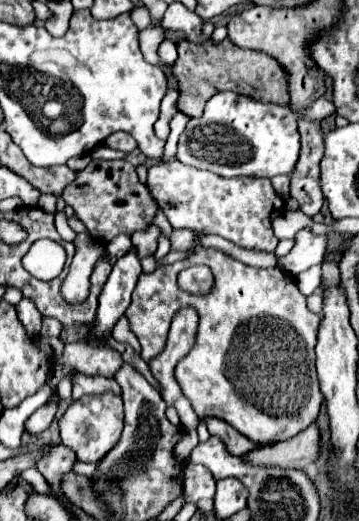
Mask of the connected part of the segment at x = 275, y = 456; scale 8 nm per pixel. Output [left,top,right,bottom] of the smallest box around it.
[246,424,318,470]

